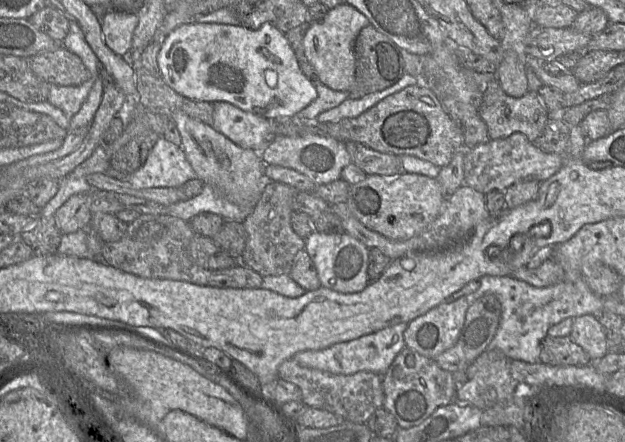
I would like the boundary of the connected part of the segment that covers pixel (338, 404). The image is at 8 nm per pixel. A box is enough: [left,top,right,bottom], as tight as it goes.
[278,358,384,424]

